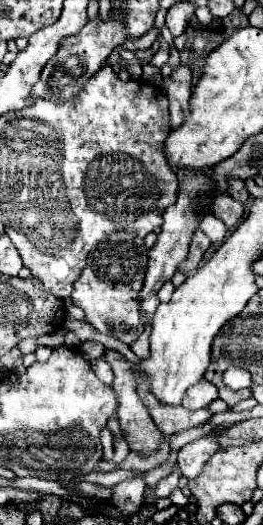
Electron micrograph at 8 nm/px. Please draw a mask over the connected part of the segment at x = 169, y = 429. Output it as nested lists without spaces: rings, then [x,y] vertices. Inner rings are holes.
[[[135,368],[135,378],[137,378],[137,390],[139,390],[139,396],[143,400],[143,404],[149,408],[151,412],[151,418],[155,422],[155,426],[169,438],[173,434],[179,434],[183,430],[189,430],[189,428],[197,428],[197,426],[203,426],[211,420],[211,412],[209,408],[203,408],[203,410],[187,410],[183,406],[165,406],[161,404],[149,390],[147,390],[147,380],[141,378],[139,370]]]

